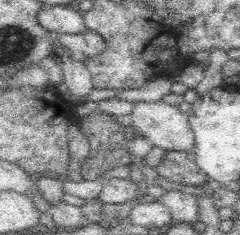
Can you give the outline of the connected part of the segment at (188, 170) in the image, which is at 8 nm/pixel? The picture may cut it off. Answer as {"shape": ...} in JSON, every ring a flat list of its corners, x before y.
{"shape":[[170,151,164,155,164,161,156,167,159,177,176,182,177,184,201,187,208,181,207,175,198,168,194,152]]}

